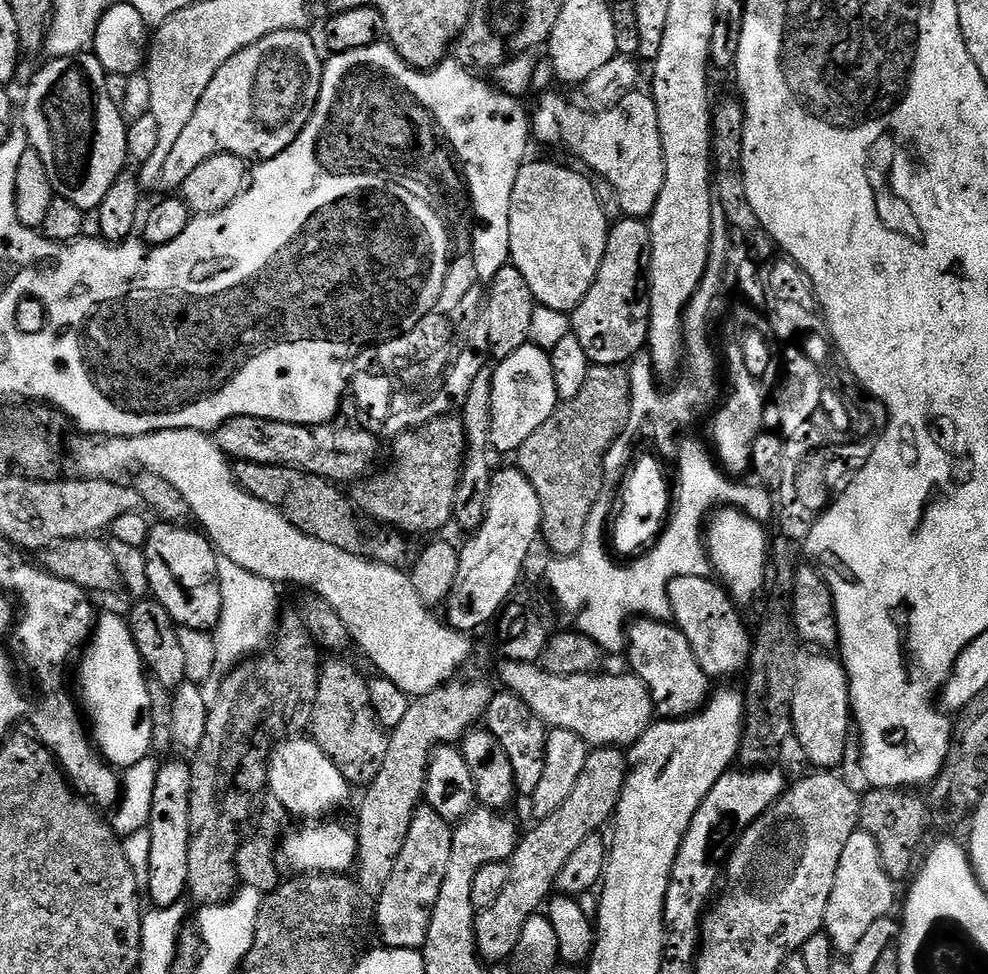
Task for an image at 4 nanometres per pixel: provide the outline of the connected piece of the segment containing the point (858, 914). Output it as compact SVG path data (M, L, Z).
M863 830L850 834L850 842L846 842L846 850L842 850L842 858L838 862L834 890L824 915L823 931L832 939L832 947L837 953L850 954L862 942L866 930L870 930L876 920L885 919L891 913L888 911L896 904L896 888L882 866L878 842Z

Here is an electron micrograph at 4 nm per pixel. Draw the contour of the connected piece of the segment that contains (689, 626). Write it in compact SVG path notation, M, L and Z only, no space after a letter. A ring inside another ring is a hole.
M679 576L670 582L668 597L672 620L680 632L686 635L694 658L698 658L698 666L702 666L709 678L713 681L724 680L739 672L741 675L747 669L752 659L754 636L750 628L740 621L737 601L723 583L708 576Z

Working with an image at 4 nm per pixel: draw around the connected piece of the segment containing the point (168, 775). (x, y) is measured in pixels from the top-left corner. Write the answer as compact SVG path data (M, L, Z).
M180 760L163 761L158 770L158 782L154 782L154 806L150 810L150 818L148 819L147 829L150 832L150 880L146 889L146 896L153 900L156 908L169 908L175 904L181 903L188 892L188 863L190 862L190 838L192 831L190 830L190 794L192 793L192 770L187 763L184 764Z

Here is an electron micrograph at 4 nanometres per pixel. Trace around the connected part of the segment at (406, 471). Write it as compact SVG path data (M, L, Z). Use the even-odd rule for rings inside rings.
M456 414L439 416L437 420L431 420L428 424L420 424L414 430L412 428L405 431L401 436L395 437L391 444L392 465L385 472L377 471L359 481L351 489L353 490L350 492L351 499L369 521L405 533L409 537L424 536L427 532L443 533L440 531L447 524L451 525L454 520L454 494L458 494L458 482L464 469L464 457L469 449L464 421Z

